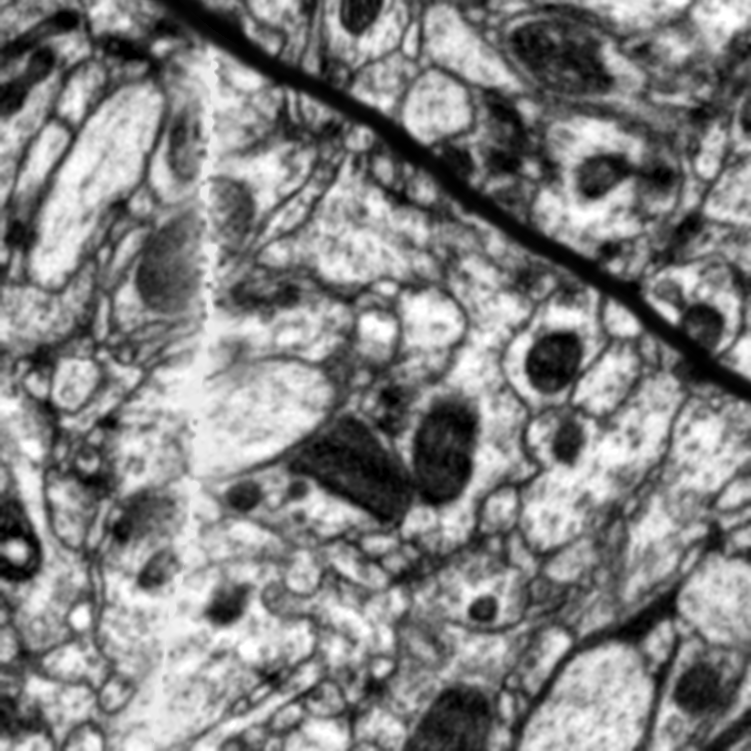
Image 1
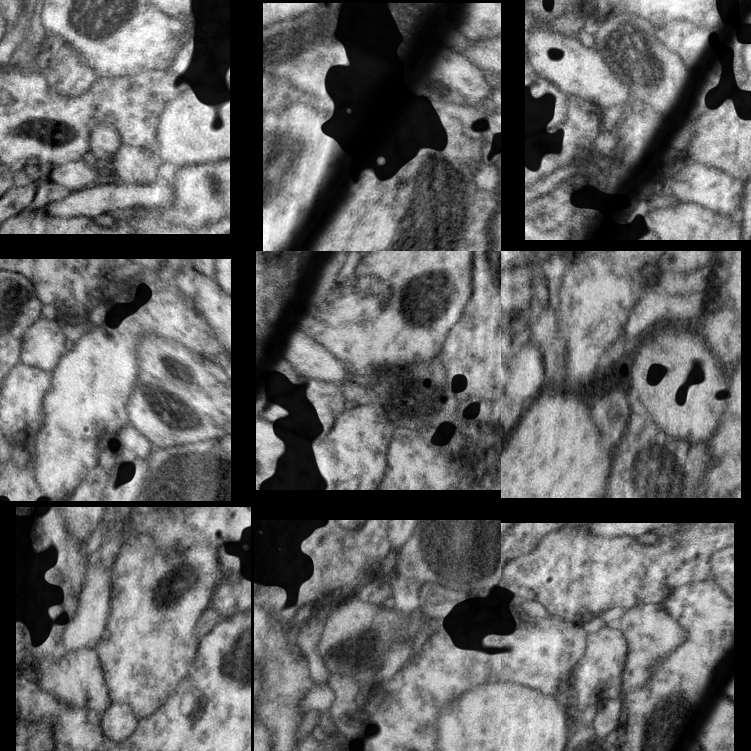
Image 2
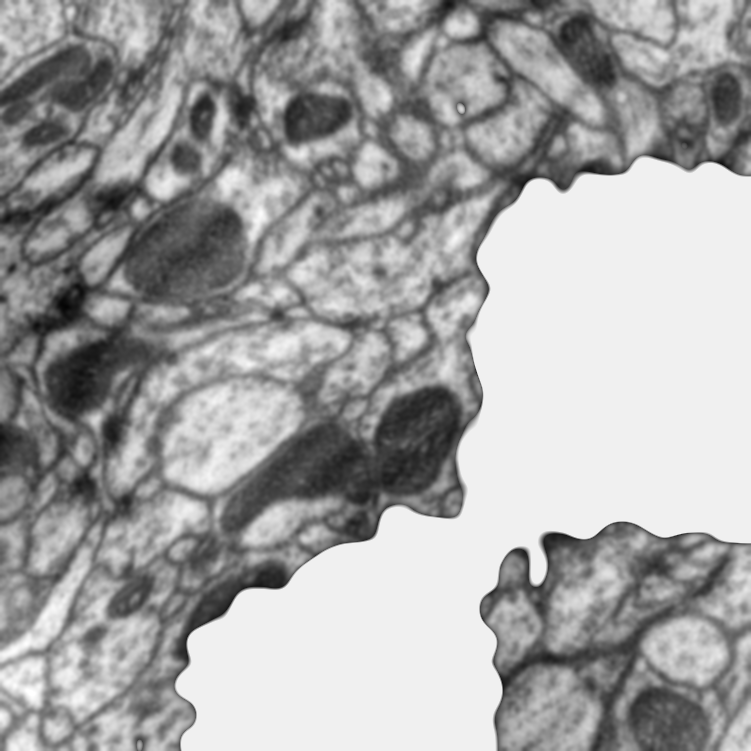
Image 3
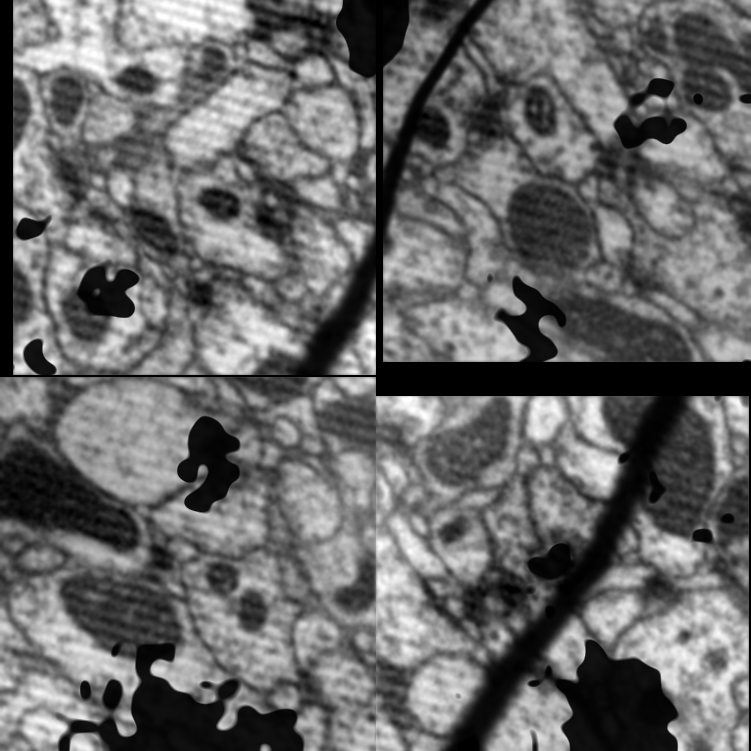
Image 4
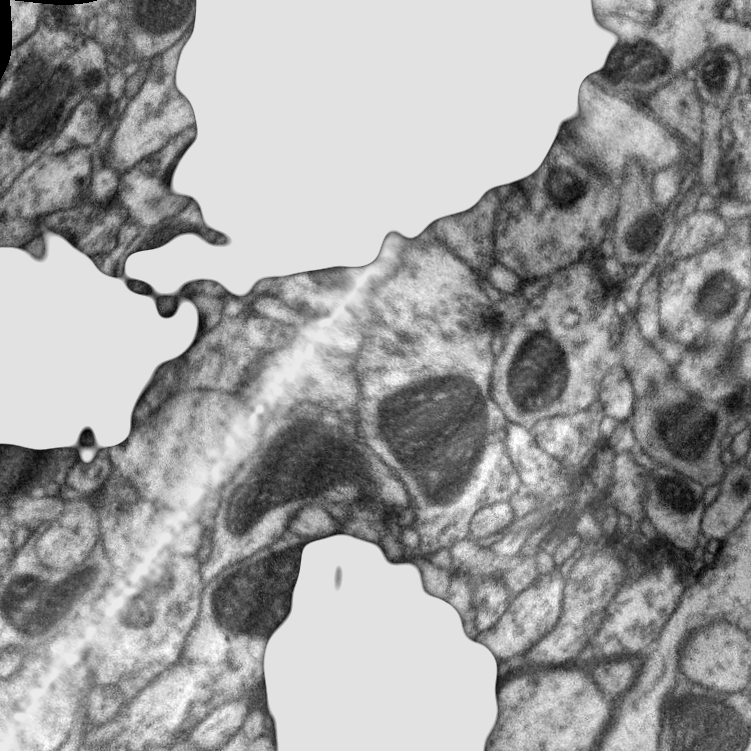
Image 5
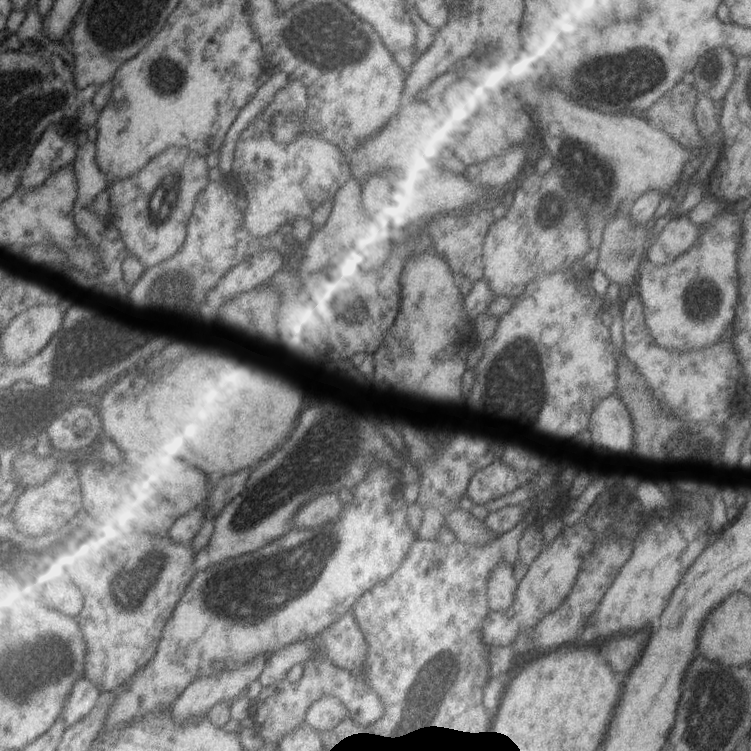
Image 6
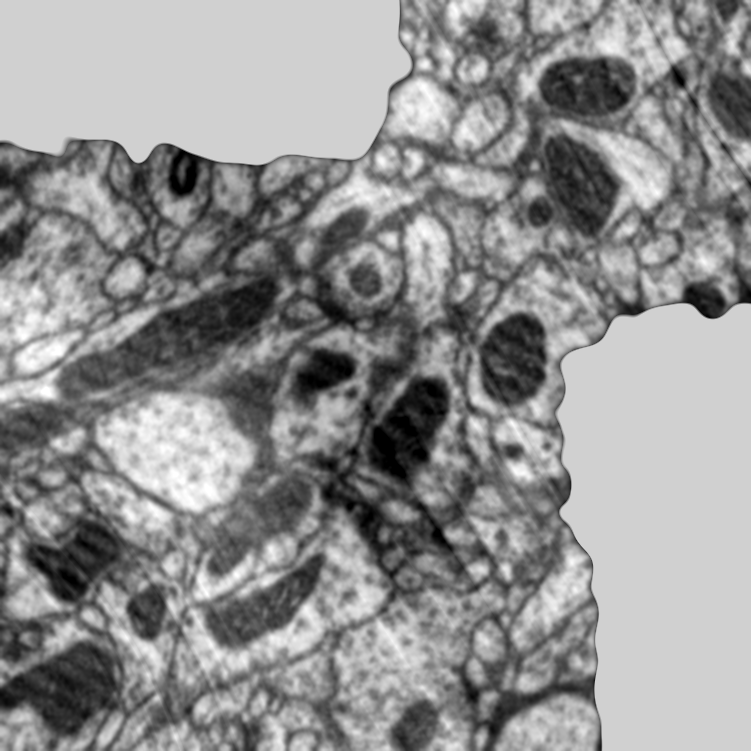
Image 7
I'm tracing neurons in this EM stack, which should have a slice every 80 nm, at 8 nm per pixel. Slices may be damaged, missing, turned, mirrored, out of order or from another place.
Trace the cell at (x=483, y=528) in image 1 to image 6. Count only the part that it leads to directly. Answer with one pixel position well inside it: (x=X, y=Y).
(x=498, y=479)

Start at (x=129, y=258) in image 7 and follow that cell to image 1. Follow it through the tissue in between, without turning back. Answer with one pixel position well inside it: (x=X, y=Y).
(x=130, y=245)

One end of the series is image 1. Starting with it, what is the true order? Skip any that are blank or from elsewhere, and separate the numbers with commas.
1, 2, 3, 4, 5, 6, 7

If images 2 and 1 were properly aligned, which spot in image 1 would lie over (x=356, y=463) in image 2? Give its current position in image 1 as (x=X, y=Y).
(x=634, y=440)

